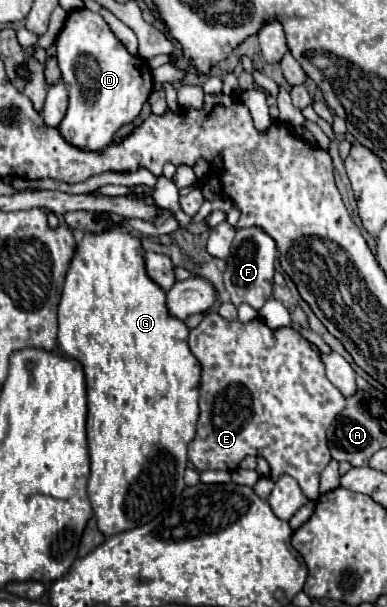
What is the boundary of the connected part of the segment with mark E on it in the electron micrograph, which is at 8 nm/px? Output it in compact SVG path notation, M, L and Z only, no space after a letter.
M207 312L203 322L191 330L189 348L201 364L201 396L197 434L189 444L191 464L203 470L233 472L239 462L253 454L261 456L271 466L271 478L289 474L295 478L303 494L311 500L319 496L319 476L331 462L325 432L335 416L345 408L345 396L327 380L321 354L291 328L269 328L261 318L251 322L229 322L217 312Z

